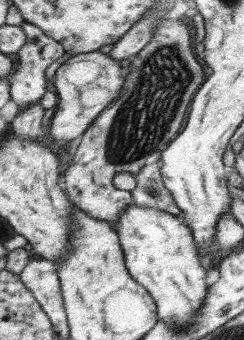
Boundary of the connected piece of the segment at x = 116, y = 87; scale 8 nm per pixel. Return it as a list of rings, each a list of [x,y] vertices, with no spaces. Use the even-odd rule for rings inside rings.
[[[98,51],[73,54],[55,71],[53,80],[58,95],[58,105],[55,107],[50,135],[58,141],[58,145],[66,147],[76,144],[88,126],[98,117],[98,114],[119,97],[125,86],[120,61],[109,54]]]

